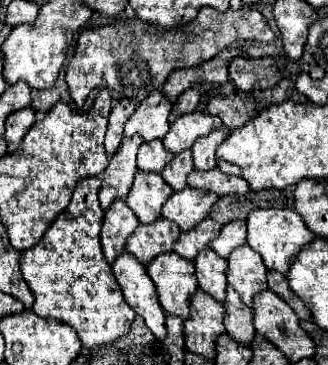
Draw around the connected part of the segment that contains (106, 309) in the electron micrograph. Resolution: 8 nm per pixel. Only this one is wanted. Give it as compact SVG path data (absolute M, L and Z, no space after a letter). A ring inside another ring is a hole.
M97 176L79 180L77 188L73 192L71 204L65 208L65 212L61 212L53 220L53 224L49 226L45 236L39 240L39 244L25 250L21 256L23 280L27 282L29 290L35 296L31 310L41 318L53 318L53 320L69 324L77 332L77 336L85 348L95 348L101 344L115 342L119 336L129 332L131 322L135 318L135 312L129 304L125 304L121 288L111 272L109 262L103 256L103 250L101 250L99 230L103 226L103 208L99 206L99 200L97 200L99 188L101 188L101 180Z

